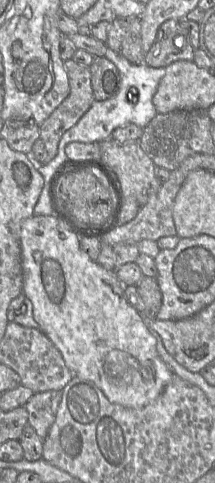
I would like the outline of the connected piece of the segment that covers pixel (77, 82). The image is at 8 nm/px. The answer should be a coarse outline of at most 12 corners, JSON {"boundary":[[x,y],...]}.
{"boundary":[[69,59],[69,94],[38,126],[41,164],[95,101],[89,66]]}

